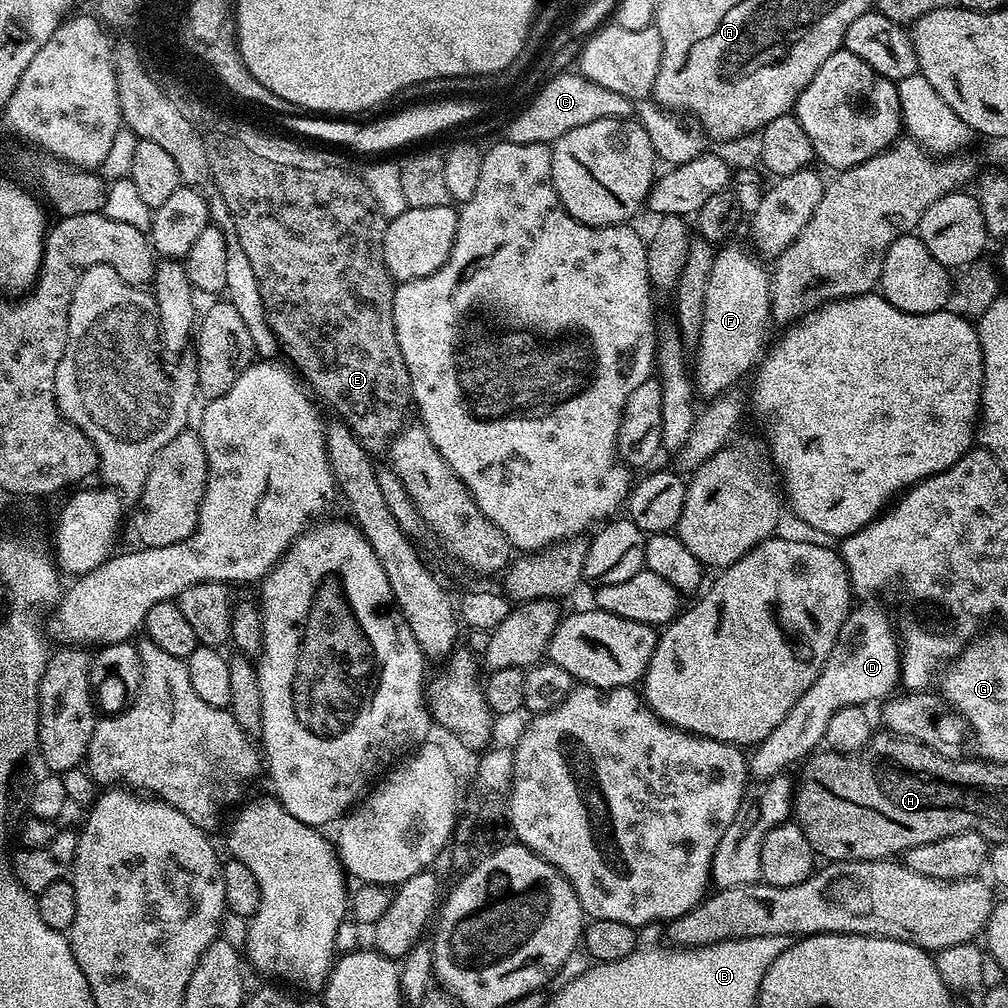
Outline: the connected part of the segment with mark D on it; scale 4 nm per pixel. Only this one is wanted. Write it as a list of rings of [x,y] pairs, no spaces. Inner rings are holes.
[[[871,603],[857,605],[842,622],[842,630],[838,630],[838,638],[834,642],[834,650],[830,650],[830,658],[826,658],[826,666],[822,666],[822,674],[790,706],[786,718],[770,730],[766,739],[761,740],[750,752],[750,772],[757,781],[763,782],[771,776],[783,773],[792,763],[803,761],[821,747],[826,726],[830,718],[838,710],[851,704],[860,707],[868,703],[887,699],[899,685],[900,681],[900,649],[899,633],[895,623],[884,614],[872,608]]]

